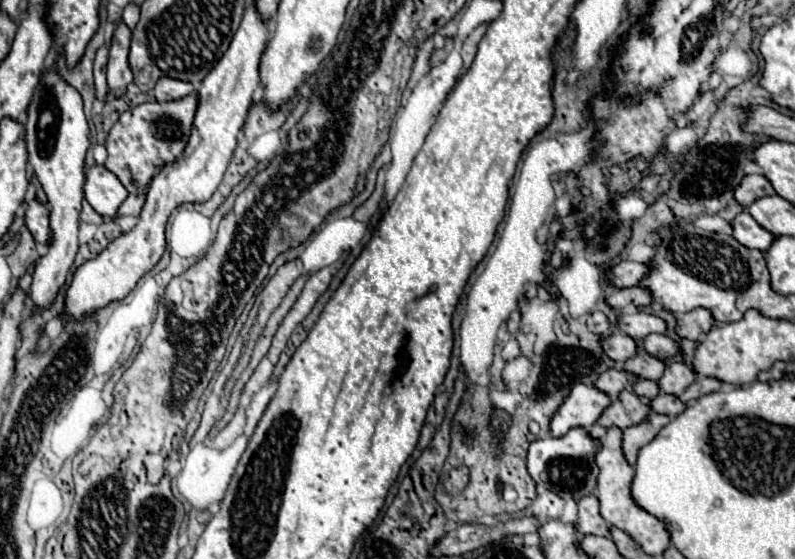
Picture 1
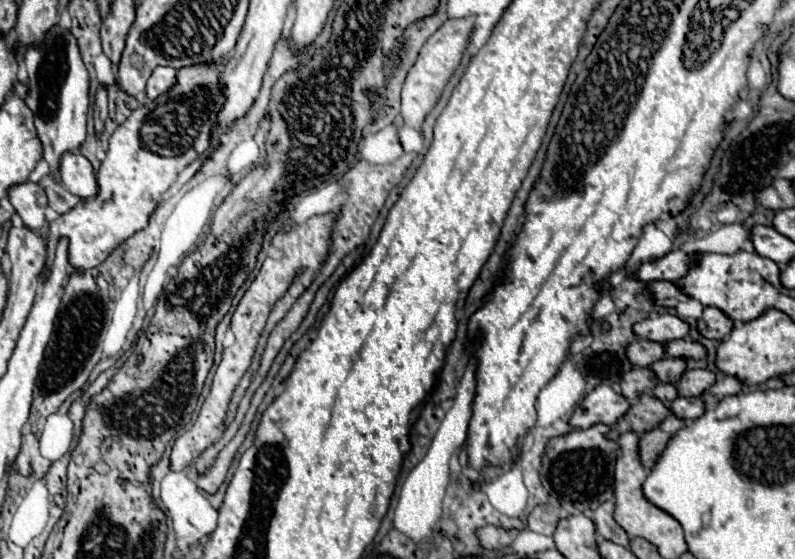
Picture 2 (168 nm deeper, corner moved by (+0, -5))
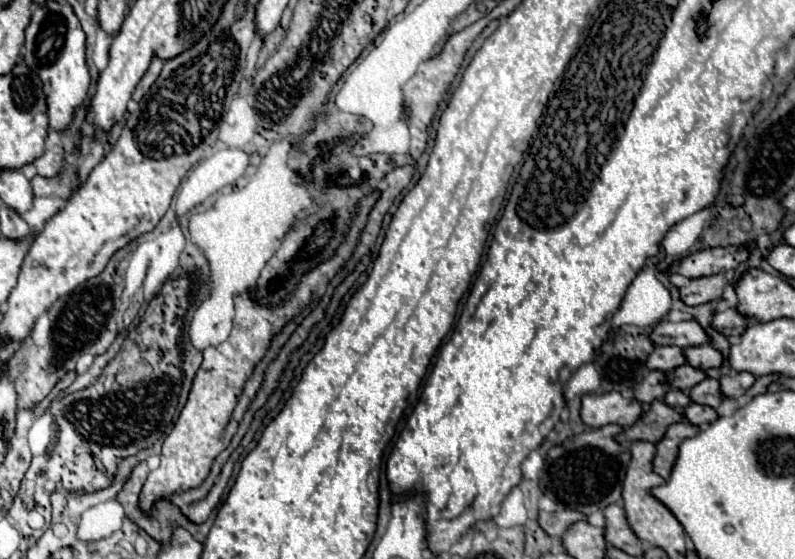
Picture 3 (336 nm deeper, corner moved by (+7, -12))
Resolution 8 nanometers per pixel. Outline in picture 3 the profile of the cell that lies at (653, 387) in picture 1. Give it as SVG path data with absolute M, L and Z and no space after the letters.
M680 389L668 391L668 395L664 397L664 401L666 401L672 409L676 409L676 411L680 411L680 413L684 413L684 409L690 405L690 397L688 397L684 391L680 391Z

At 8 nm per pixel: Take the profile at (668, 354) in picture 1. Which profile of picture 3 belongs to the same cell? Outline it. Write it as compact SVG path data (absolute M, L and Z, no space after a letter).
M700 345L700 347L688 347L686 349L688 363L698 369L710 369L722 365L722 353L714 349L712 345Z

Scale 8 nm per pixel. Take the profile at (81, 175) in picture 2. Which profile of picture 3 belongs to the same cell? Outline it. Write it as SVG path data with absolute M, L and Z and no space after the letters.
M60 145L44 151L40 157L36 157L32 161L38 175L42 175L42 177L54 177L60 171L62 163L64 163L64 149Z

